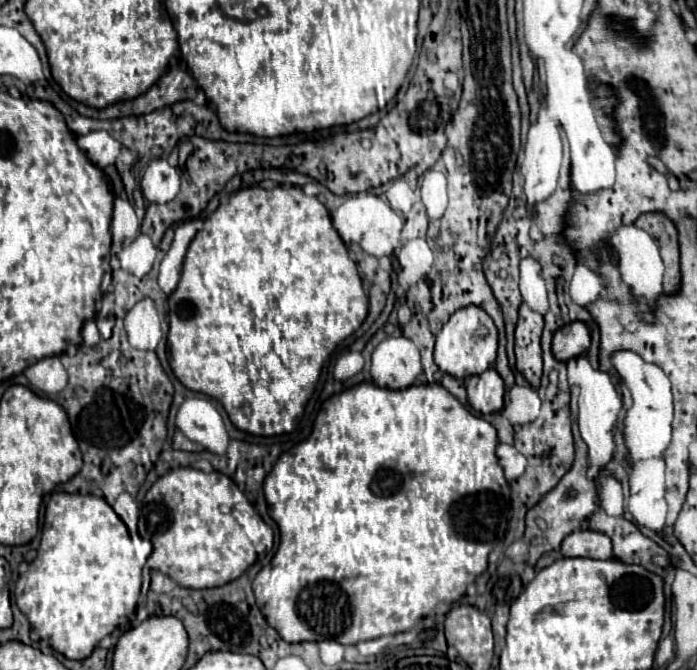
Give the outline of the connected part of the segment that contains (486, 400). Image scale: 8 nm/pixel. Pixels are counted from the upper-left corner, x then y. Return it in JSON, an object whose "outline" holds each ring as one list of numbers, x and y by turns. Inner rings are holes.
{"outline":[[495,368,485,370,485,374,467,378,465,386,467,386,467,400,477,412,493,414,503,408,505,386],[473,390,475,390,475,396,473,396]]}

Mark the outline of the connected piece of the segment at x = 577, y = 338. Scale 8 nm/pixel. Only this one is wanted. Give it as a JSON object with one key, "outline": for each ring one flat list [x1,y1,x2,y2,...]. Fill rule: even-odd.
{"outline":[[571,322,555,332,553,336,553,356,559,362,567,362,571,358,577,358,589,350,591,336,583,322]]}

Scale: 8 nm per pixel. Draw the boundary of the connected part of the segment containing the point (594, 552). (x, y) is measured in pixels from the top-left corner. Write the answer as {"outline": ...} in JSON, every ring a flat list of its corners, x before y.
{"outline":[[577,530,569,534,561,544,563,556,585,556,585,558,597,558,597,560,609,560,613,556,611,542,605,534,593,532,593,530]]}

